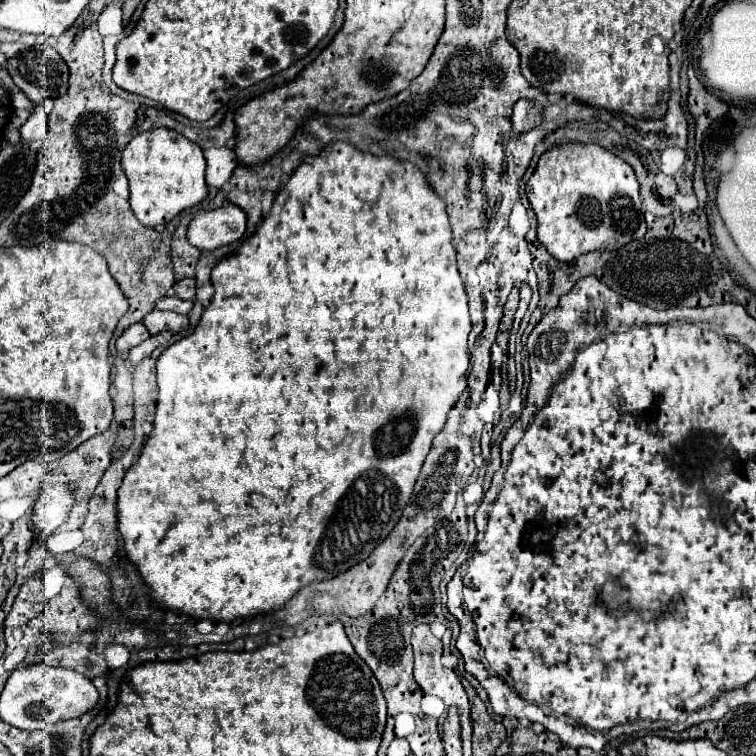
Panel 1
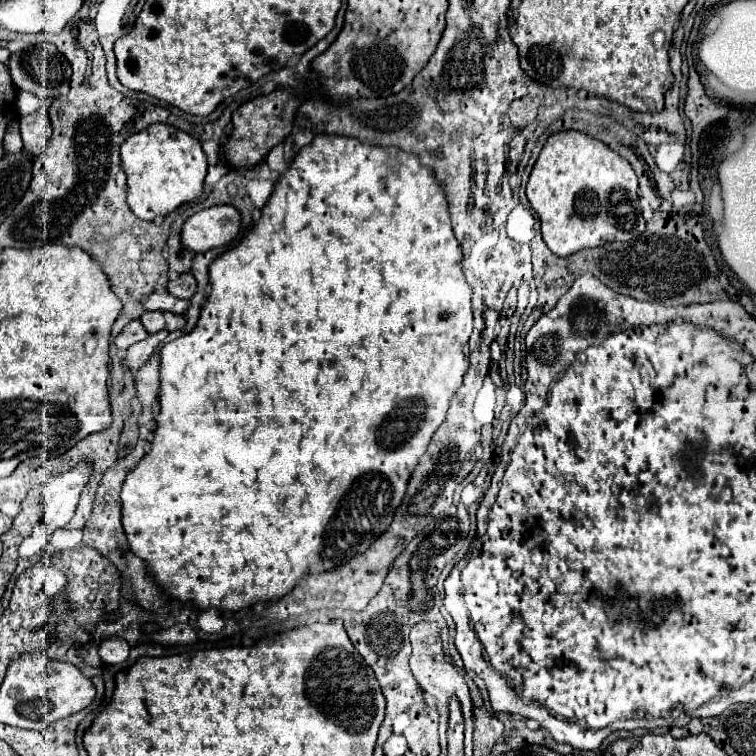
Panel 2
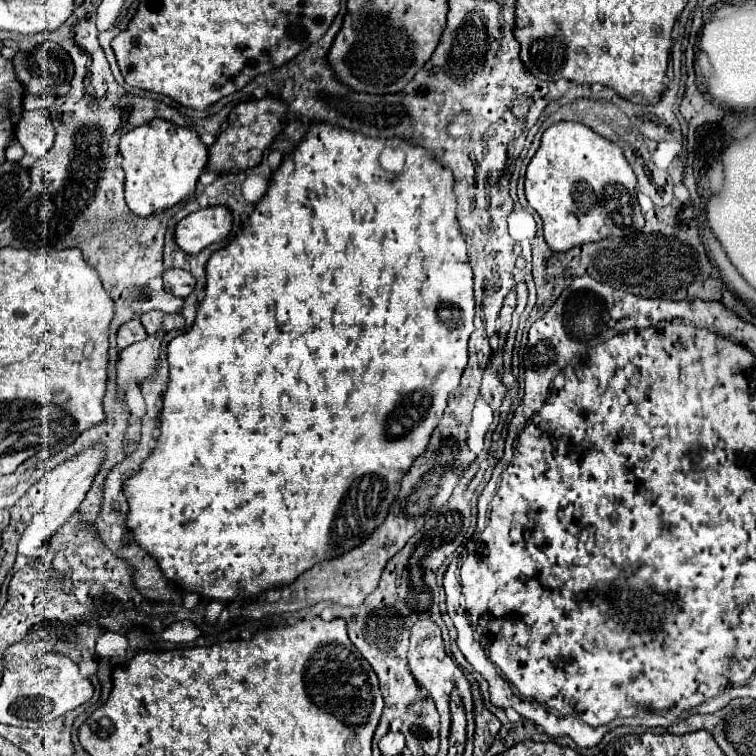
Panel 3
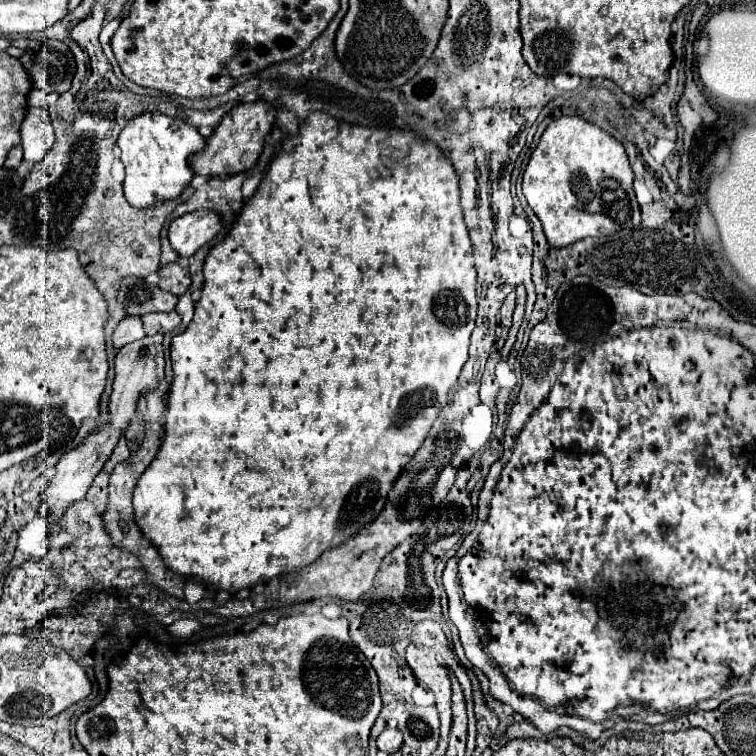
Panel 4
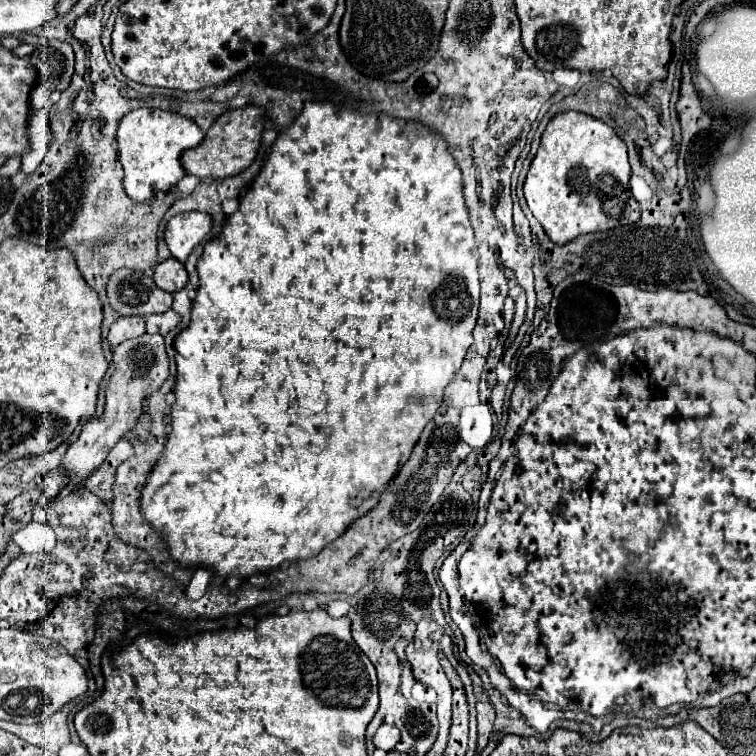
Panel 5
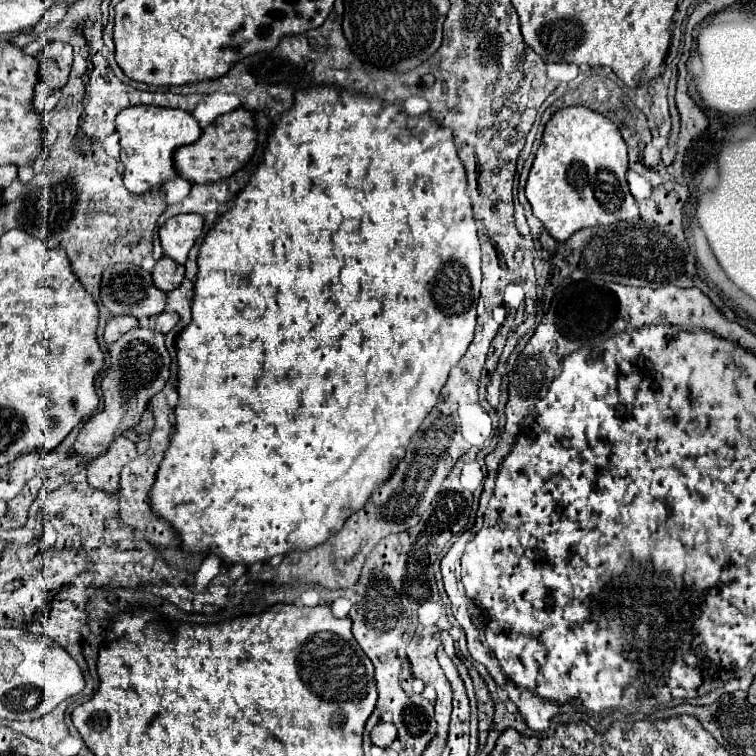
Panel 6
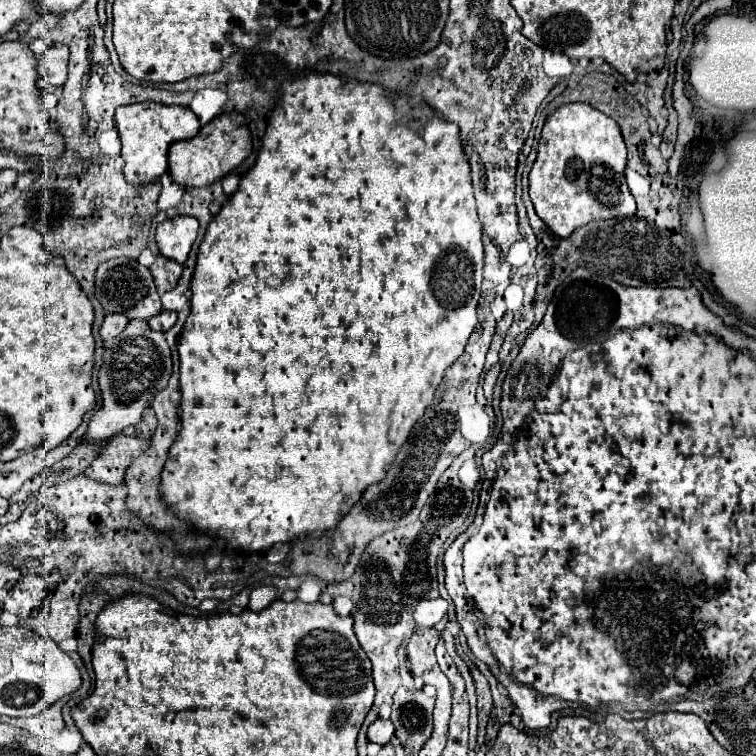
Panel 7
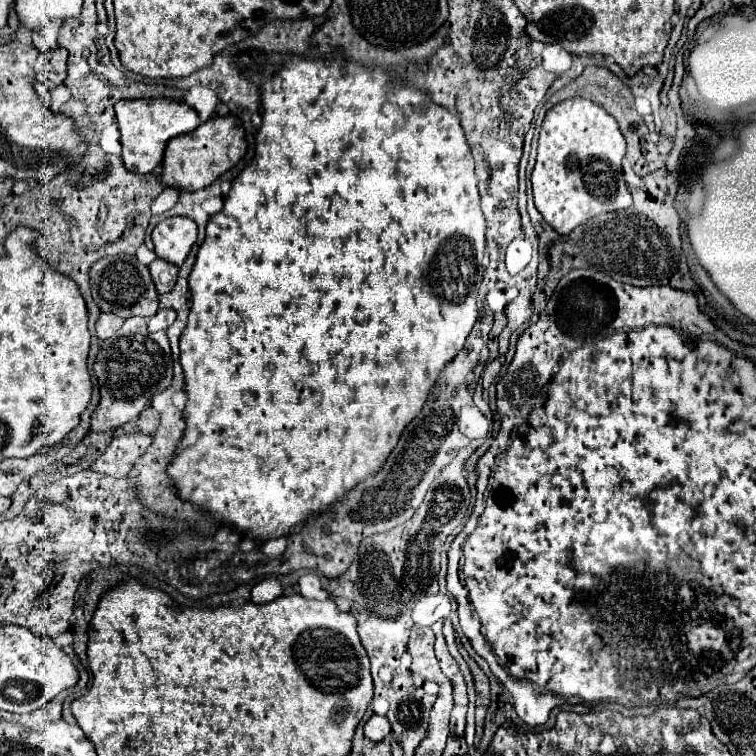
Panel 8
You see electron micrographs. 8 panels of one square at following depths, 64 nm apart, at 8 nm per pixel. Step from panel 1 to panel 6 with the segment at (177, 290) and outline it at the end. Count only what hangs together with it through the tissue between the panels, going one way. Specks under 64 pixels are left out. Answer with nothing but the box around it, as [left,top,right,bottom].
[152,256,184,292]

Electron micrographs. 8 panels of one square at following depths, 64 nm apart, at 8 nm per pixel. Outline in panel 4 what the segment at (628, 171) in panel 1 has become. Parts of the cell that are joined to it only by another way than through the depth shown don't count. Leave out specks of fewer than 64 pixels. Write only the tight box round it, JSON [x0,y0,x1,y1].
[522,116,642,248]

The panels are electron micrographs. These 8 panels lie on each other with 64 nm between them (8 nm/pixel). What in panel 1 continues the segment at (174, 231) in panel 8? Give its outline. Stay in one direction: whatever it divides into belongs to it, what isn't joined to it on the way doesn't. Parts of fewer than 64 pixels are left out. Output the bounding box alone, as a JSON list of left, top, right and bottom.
[186,204,246,250]

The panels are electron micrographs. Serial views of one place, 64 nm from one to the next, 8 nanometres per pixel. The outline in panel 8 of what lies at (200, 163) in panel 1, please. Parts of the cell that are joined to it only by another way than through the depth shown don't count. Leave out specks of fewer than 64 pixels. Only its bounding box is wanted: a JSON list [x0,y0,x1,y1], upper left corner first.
[116,98,200,174]

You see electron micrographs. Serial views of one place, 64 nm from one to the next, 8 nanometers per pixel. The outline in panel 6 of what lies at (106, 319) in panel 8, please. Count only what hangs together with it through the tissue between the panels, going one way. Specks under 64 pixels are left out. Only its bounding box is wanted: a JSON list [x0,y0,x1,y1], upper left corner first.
[104,316,138,344]

